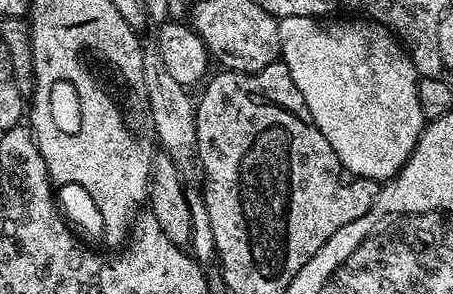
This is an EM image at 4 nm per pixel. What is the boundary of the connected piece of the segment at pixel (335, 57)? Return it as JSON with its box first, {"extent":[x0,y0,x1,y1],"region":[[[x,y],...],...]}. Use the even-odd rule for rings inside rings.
{"extent":[278,16,426,182],"region":[[[281,16],[279,17],[278,38],[280,39],[280,60],[290,70],[290,78],[294,78],[294,86],[298,86],[298,94],[302,94],[302,102],[306,102],[306,110],[310,110],[310,118],[314,118],[314,126],[322,130],[322,138],[334,146],[334,154],[338,154],[338,162],[345,173],[361,176],[367,180],[387,182],[400,173],[400,168],[408,159],[418,142],[420,133],[426,123],[422,114],[422,106],[418,106],[418,86],[420,80],[414,70],[414,62],[403,43],[383,24],[375,23],[367,18],[317,18],[315,16]]]}

